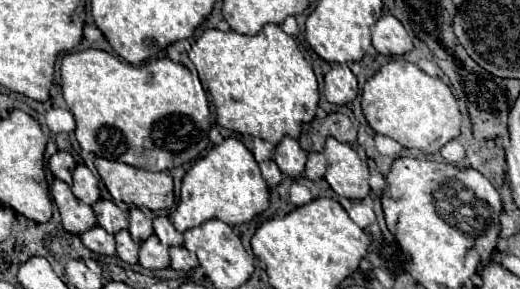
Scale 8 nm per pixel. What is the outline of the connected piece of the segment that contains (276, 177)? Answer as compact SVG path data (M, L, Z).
M273 160L259 162L259 168L261 168L261 174L263 174L265 182L267 182L271 188L275 188L277 184L281 184L281 180L283 180L283 174L281 174L279 166L277 166Z

